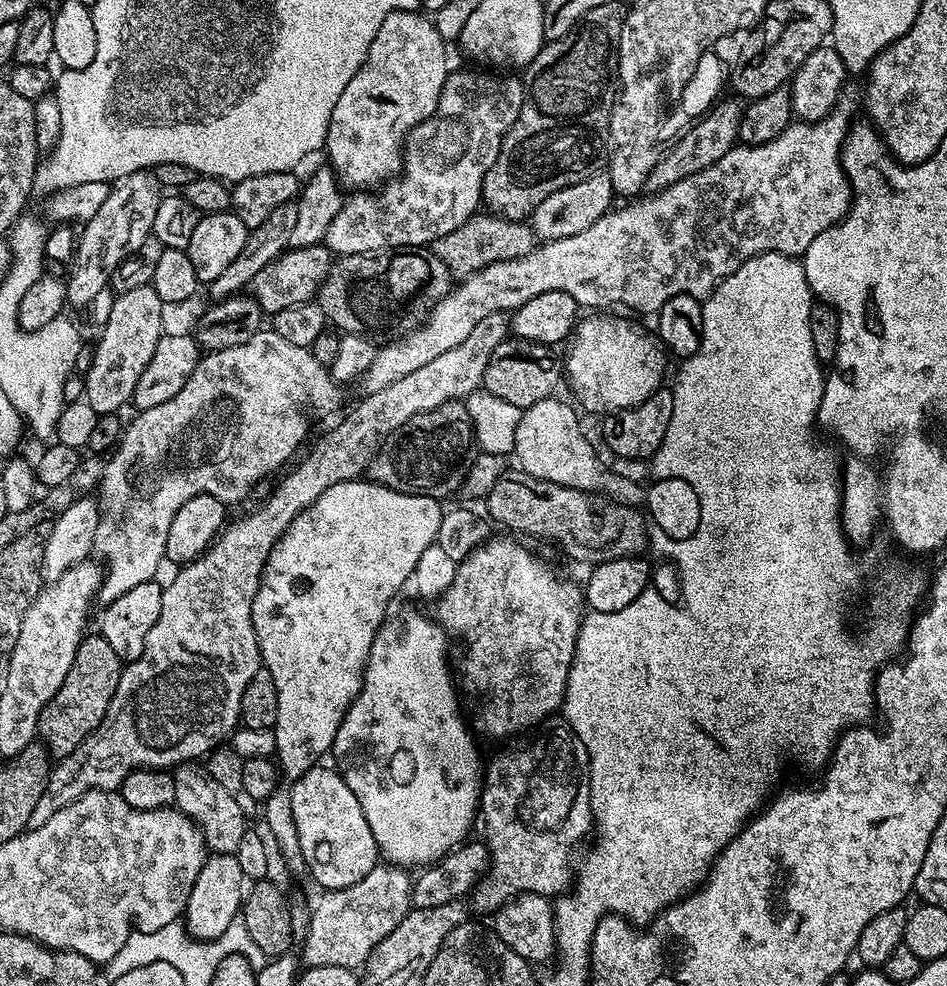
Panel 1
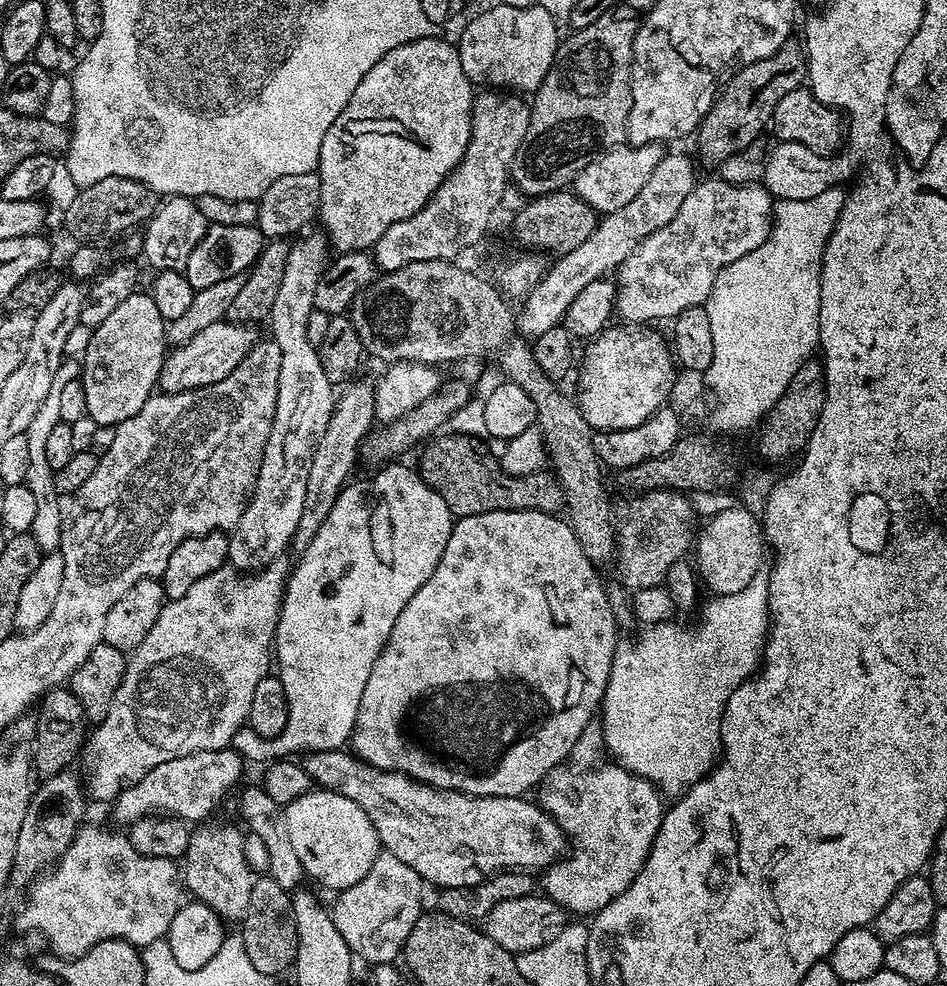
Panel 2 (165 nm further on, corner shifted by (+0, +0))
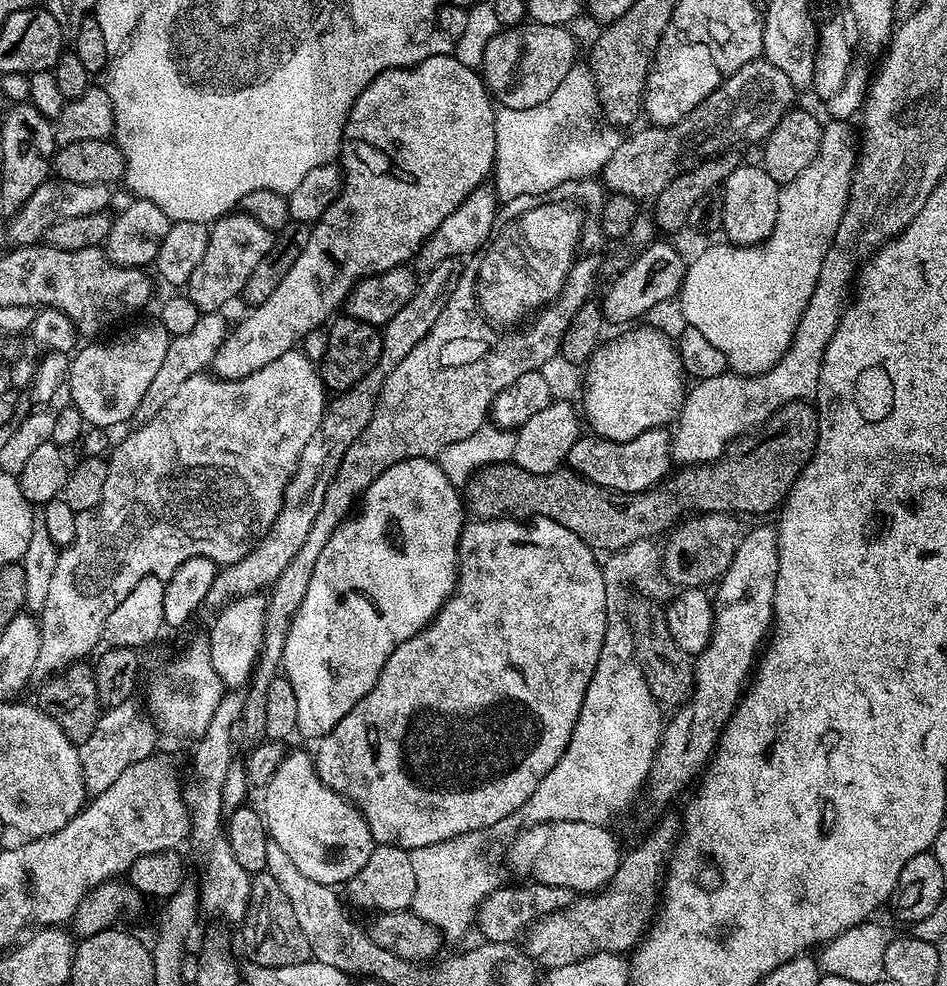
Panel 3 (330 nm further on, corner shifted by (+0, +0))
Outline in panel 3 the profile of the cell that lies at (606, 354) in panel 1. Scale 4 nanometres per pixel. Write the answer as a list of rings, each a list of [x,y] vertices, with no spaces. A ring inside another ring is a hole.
[[[628,326],[623,329],[621,336],[613,340],[605,339],[600,347],[588,360],[584,368],[584,391],[582,416],[593,433],[601,440],[626,442],[630,438],[638,438],[646,430],[664,428],[671,425],[680,415],[680,407],[684,405],[686,395],[686,377],[680,361],[677,345],[664,332],[656,328],[640,328]]]

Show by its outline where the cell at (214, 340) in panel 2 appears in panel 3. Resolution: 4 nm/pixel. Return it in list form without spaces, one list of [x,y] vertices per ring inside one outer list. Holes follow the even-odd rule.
[[[454,54],[443,56],[431,56],[422,62],[402,68],[389,68],[387,72],[379,72],[374,79],[358,94],[354,106],[348,115],[348,121],[344,124],[344,136],[340,140],[340,155],[338,163],[344,173],[344,184],[340,188],[338,198],[322,214],[322,218],[311,225],[309,241],[298,254],[297,261],[291,266],[286,278],[282,279],[274,294],[266,299],[263,304],[253,307],[249,316],[240,325],[229,331],[228,337],[218,346],[210,365],[211,375],[218,380],[237,380],[254,374],[254,370],[262,370],[262,366],[270,366],[274,358],[282,358],[282,354],[293,351],[310,330],[325,327],[341,311],[342,305],[347,301],[352,287],[365,276],[373,276],[379,272],[385,272],[391,268],[398,268],[409,263],[408,259],[415,257],[420,251],[420,245],[429,240],[436,233],[438,226],[458,210],[458,206],[468,197],[474,189],[481,187],[484,180],[493,175],[496,163],[496,108],[494,101],[484,84],[484,77],[479,71],[470,66],[462,66]]]

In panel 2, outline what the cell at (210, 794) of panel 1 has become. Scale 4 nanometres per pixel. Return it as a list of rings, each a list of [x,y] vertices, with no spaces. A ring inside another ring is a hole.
[[[204,822],[191,833],[182,860],[182,884],[193,892],[195,899],[210,907],[225,921],[243,921],[244,912],[250,906],[250,890],[257,877],[246,866],[246,854],[242,854],[245,833],[232,824]]]

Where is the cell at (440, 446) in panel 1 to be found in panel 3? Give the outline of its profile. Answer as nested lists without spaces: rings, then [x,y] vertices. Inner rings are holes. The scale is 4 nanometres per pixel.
[[[797,402],[779,408],[762,425],[756,438],[748,452],[733,451],[710,464],[685,467],[678,476],[673,475],[646,492],[611,492],[583,480],[571,470],[531,476],[509,462],[491,464],[476,473],[462,496],[467,511],[477,520],[511,518],[527,522],[541,516],[566,526],[570,534],[576,534],[597,553],[611,554],[639,540],[654,538],[668,527],[671,529],[680,504],[697,508],[695,511],[700,514],[727,512],[744,517],[775,513],[816,449],[815,407],[808,402]]]

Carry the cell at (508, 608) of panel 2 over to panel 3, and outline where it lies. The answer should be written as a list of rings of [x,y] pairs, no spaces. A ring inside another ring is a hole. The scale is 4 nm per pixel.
[[[541,516],[527,522],[511,518],[473,519],[465,523],[460,532],[458,558],[456,588],[436,617],[421,632],[414,634],[414,638],[402,642],[402,646],[398,646],[390,658],[386,658],[386,666],[382,666],[378,682],[374,682],[366,698],[359,700],[350,714],[346,714],[346,718],[342,718],[332,732],[320,737],[315,745],[316,776],[364,815],[376,844],[409,850],[425,848],[438,842],[455,840],[457,836],[483,833],[483,828],[492,828],[502,823],[507,816],[515,817],[530,794],[534,794],[538,782],[542,782],[558,758],[562,758],[578,722],[586,688],[590,686],[590,678],[594,678],[594,666],[598,666],[598,658],[602,654],[602,642],[609,625],[610,589],[604,583],[604,570],[597,553],[576,534],[570,534],[566,526]]]

